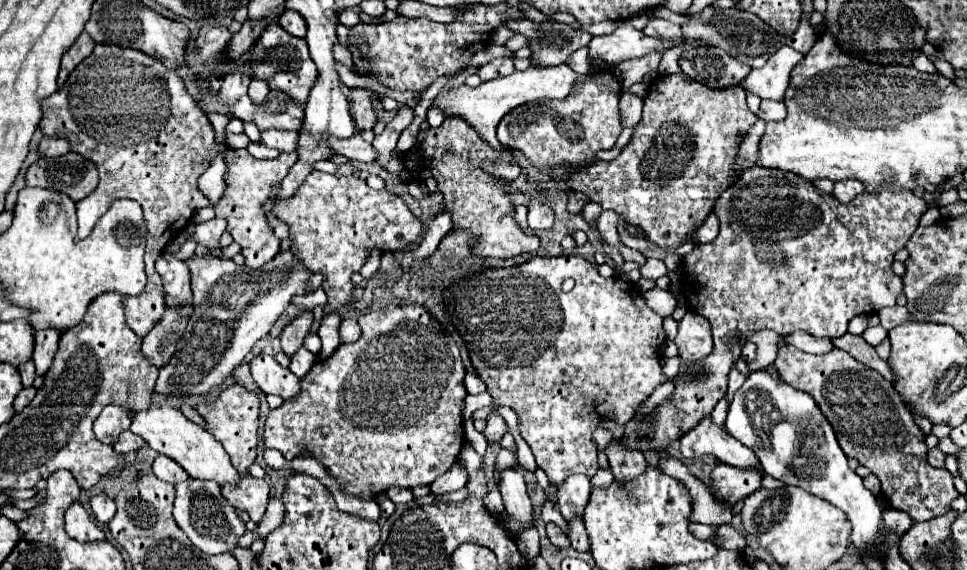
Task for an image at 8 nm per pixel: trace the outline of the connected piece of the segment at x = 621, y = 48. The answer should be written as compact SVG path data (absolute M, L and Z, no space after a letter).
M628 20L620 22L618 28L612 34L594 36L588 44L588 58L590 60L604 60L608 64L620 64L624 60L640 58L654 50L668 50L676 44L664 44L658 38L644 36L640 30L636 30Z

